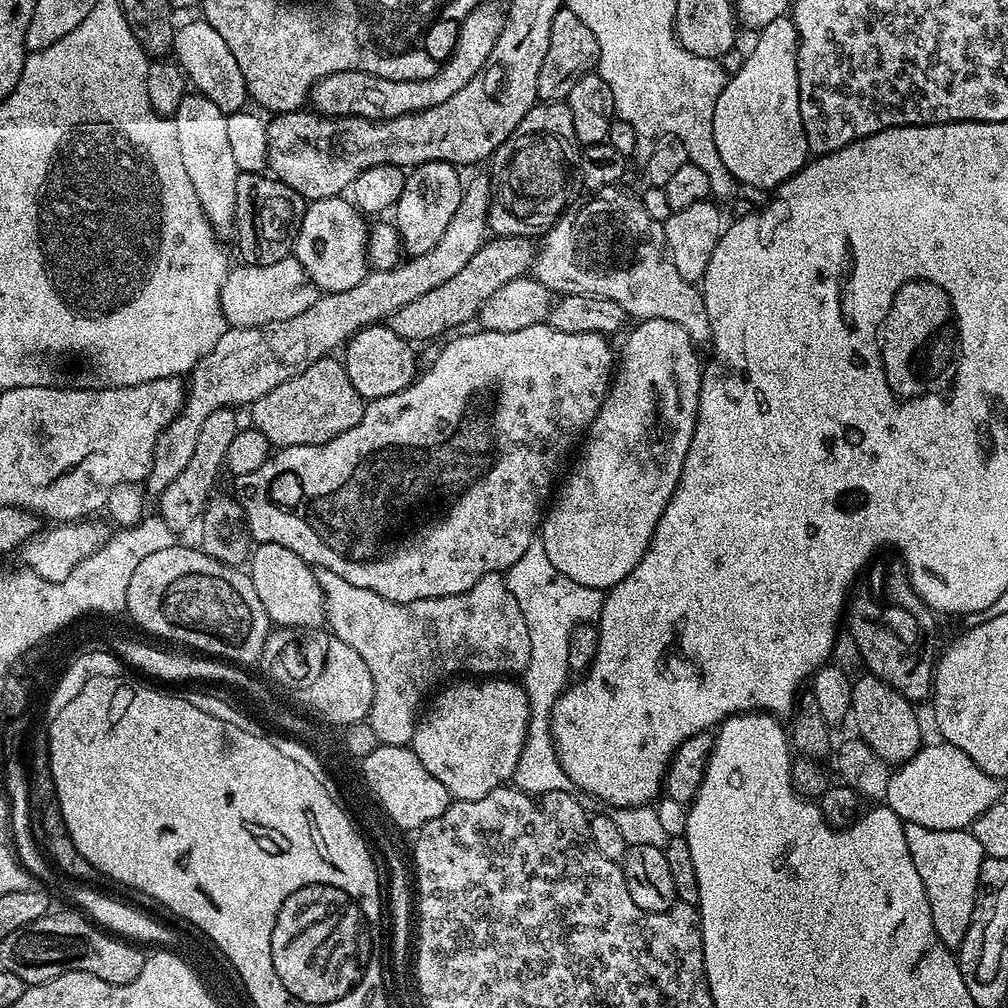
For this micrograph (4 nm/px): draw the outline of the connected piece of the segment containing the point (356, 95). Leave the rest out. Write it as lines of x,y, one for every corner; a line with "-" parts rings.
480,3
477,8
460,23
460,36
456,39
456,49
448,63
441,66
429,80
387,80
365,72
339,72
322,78
312,87
310,104
321,116
357,116
363,120
393,120
406,114
430,110
430,106
442,106
482,70
490,50
498,42
504,29
506,8
502,3

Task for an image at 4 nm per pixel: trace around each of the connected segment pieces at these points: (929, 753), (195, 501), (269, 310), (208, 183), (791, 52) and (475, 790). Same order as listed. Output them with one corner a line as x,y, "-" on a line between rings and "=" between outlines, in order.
942,740
940,744
923,745
919,751
899,765
888,777
885,805
898,814
900,820
907,824
926,826
927,829
966,830
985,813
990,806
1001,801
999,777
986,774
977,763
964,751
=
219,408
214,410
214,414
210,414
210,418
206,418
204,423
206,430
200,433
194,450
194,458
190,458
190,462
186,462
186,470
182,470
182,474
178,474
178,478
174,478
174,482
170,482
170,486
166,486
166,490
159,493
158,514
164,519
166,526
172,528
173,532
183,533
183,528
188,528
195,520
197,523
201,519
202,513
213,495
212,483
215,482
216,475
222,472
224,455
232,441
233,429
237,427
236,414
238,414
236,408
=
294,258
274,262
270,266
241,263
239,267
229,271
220,291
220,309
231,327
253,328
270,322
282,322
314,306
318,289
=
186,94
174,119
178,130
178,154
182,154
182,166
186,166
186,174
194,186
194,194
198,194
198,202
217,237
231,237
236,226
236,183
241,170
234,162
234,154
230,150
230,142
226,135
226,114
218,110
218,106
210,102
210,98
199,94
=
787,15
774,18
765,28
759,29
756,45
745,55
742,68
727,77
727,84
714,106
713,140
732,179
752,188
779,189
798,169
810,159
806,130
802,126
802,114
798,102
798,70
796,49
800,35
794,22
=
512,678
457,680
460,680
457,684
445,683
435,693
437,696
427,701
426,707
419,713
416,727
412,729
410,747
414,754
418,754
418,762
422,762
422,766
426,766
426,770
430,770
430,774
434,774
434,778
446,786
452,800
473,800
511,781
528,729
528,699
523,687
517,681
515,684

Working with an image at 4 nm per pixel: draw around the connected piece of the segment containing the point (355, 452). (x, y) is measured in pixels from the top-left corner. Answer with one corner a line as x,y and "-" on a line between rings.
547,322
535,324
534,326
526,326
526,330
514,330
513,332
481,330
481,332
472,332
469,336
460,336
457,340
450,341
437,354
436,361
425,372
423,369
417,375
416,379
398,394
390,394
386,398
367,401
364,405
364,413
358,422
358,426
350,426
350,430
338,434
338,438
334,438
325,444
290,446
289,448
281,448
273,451
262,467
254,470
252,480
272,480
272,476
276,476
276,472
296,472
296,476
300,476
300,480
316,480
316,496
320,496
320,500
324,500
324,496
332,496
332,516
340,516
340,512
344,512
344,528
348,528
348,568
336,568
334,574
338,574
338,578
346,578
346,582
350,582
355,588
374,590
374,594
382,594
382,598
393,600
399,604
409,604
415,600
429,600
430,598
438,598
439,596
460,596
466,590
474,587
486,574
490,574
491,572
503,573
514,562
518,562
518,558
522,558
522,554
526,554
526,546
530,546
530,542
537,539
538,529
542,524
540,484
548,484
555,478
556,471
559,470
560,463
564,460
564,455
571,450
572,443
576,439
579,441
585,435
586,429
594,422
594,418
598,414
598,410
602,406
605,396
608,395
610,381
614,376
614,356
612,360
612,348
608,343
609,341
605,337
598,335
596,332
594,334
570,334
562,330
554,330

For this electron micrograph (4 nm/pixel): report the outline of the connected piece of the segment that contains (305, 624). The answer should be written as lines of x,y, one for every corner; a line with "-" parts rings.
257,543
250,552
250,575
269,621
281,628
316,630
325,623
324,592
313,565
285,546

